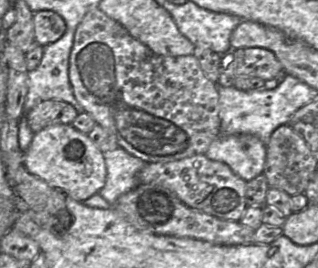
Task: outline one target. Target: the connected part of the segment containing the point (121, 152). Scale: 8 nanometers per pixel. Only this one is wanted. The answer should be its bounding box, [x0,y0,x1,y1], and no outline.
[98,146,146,205]

